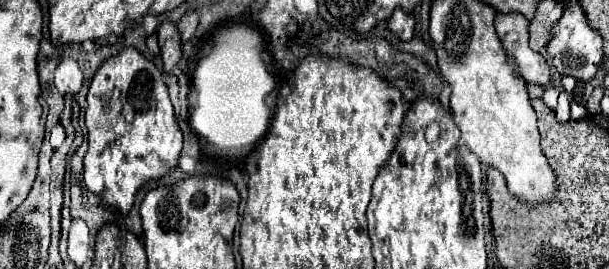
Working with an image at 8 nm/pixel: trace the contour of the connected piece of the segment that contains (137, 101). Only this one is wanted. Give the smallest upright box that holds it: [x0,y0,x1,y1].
[83,49,183,215]

